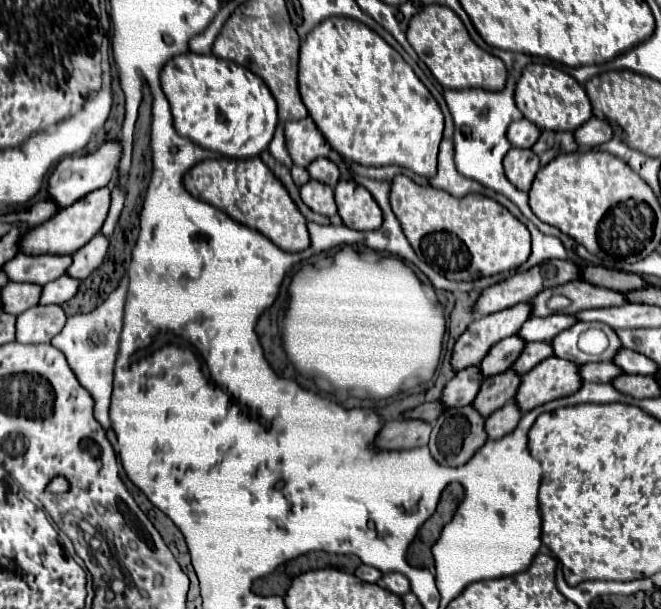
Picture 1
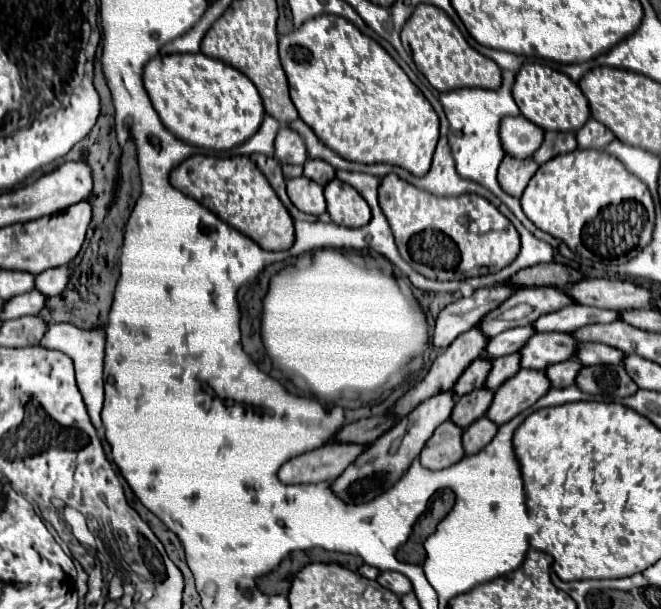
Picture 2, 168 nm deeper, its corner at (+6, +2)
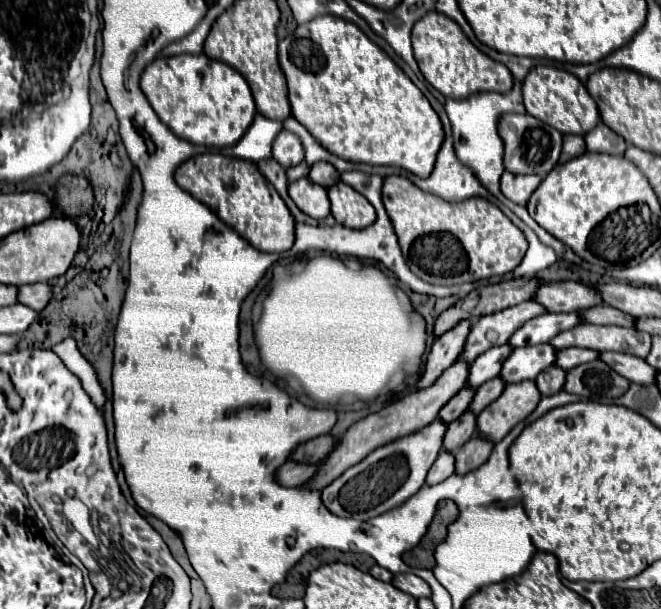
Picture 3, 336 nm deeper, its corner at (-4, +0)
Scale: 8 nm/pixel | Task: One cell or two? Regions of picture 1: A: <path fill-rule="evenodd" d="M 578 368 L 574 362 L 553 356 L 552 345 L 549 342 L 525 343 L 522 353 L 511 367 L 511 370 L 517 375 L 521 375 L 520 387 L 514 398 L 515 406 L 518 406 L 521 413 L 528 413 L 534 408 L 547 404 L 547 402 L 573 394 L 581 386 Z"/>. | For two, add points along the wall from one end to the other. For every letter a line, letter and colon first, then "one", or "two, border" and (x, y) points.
A: two, border (552, 356), (546, 357), (521, 375)

